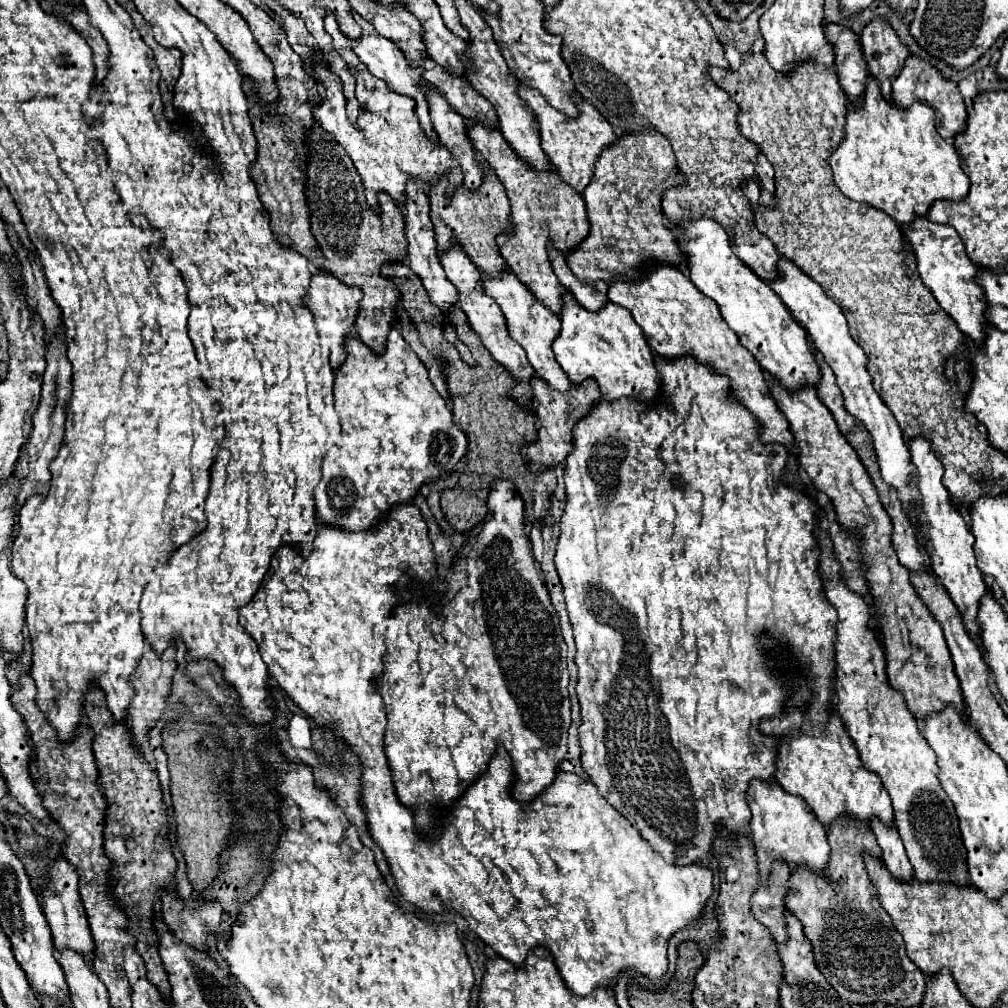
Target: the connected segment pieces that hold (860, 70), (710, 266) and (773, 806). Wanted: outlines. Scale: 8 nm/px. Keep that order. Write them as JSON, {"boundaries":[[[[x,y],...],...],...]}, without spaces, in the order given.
{"boundaries":[[[[824,24],[824,34],[836,50],[834,66],[840,78],[840,86],[848,98],[858,104],[868,80],[868,64],[860,40],[854,36],[854,32],[850,32],[850,28],[838,28],[838,24]]],[[[682,220],[678,228],[678,246],[682,246],[688,278],[694,286],[718,302],[726,324],[738,334],[744,348],[748,348],[762,370],[772,374],[788,390],[800,388],[802,384],[816,386],[820,372],[814,362],[814,354],[808,346],[806,330],[796,324],[784,302],[772,292],[770,284],[754,276],[754,272],[738,260],[730,248],[730,240],[722,226],[714,220]]],[[[752,780],[748,788],[748,804],[752,810],[752,842],[756,850],[758,860],[758,874],[762,884],[768,884],[770,868],[776,860],[786,862],[790,868],[806,866],[816,874],[826,876],[828,858],[830,858],[830,846],[826,838],[826,828],[818,824],[808,804],[792,794],[786,794],[780,784],[774,780],[772,784]]]]}

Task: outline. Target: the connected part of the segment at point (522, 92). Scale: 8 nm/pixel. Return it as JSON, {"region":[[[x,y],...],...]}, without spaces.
{"region":[[[518,84],[518,96],[528,104],[530,110],[534,110],[536,114],[536,122],[540,126],[540,138],[542,138],[542,150],[546,152],[546,156],[550,158],[550,162],[554,164],[554,168],[558,170],[558,174],[562,176],[564,182],[568,182],[572,188],[576,188],[580,194],[584,192],[584,188],[588,186],[592,172],[594,172],[594,162],[600,156],[600,152],[616,140],[616,134],[612,130],[612,126],[608,124],[608,120],[596,112],[596,108],[586,102],[582,96],[578,96],[578,92],[570,94],[570,100],[578,106],[578,116],[570,118],[562,112],[558,112],[556,108],[552,108],[544,96],[538,90],[532,90],[530,86]]]}

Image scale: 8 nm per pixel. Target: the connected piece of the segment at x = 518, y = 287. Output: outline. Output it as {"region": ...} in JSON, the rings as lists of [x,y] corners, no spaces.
{"region":[[[504,270],[498,278],[488,278],[482,272],[482,280],[480,280],[484,292],[496,300],[496,304],[502,308],[506,324],[508,324],[508,332],[510,336],[526,350],[528,360],[536,372],[536,376],[540,376],[542,380],[546,380],[554,390],[558,392],[566,392],[572,384],[566,376],[566,372],[562,372],[560,364],[554,358],[552,352],[552,340],[558,336],[560,332],[560,316],[550,312],[550,308],[546,308],[538,298],[534,298],[534,294],[530,292],[530,288],[526,284],[522,284],[518,280],[518,276],[510,270]]]}

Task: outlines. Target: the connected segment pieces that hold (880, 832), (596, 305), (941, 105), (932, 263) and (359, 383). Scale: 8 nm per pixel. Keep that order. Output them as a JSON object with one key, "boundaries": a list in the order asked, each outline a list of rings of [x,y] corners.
{"boundaries":[[[[872,820],[872,832],[876,834],[876,840],[882,848],[884,866],[890,870],[890,874],[902,882],[910,882],[914,878],[912,866],[908,862],[906,850],[902,846],[902,840],[898,836],[896,828],[886,828],[878,820]]],[[[548,242],[548,254],[550,254],[550,260],[552,260],[552,268],[554,268],[554,274],[558,276],[558,280],[562,282],[564,288],[568,288],[576,300],[588,308],[588,310],[600,310],[602,304],[608,300],[606,298],[606,290],[608,290],[608,284],[598,280],[594,284],[582,284],[568,268],[566,260],[564,260],[564,254],[558,252],[550,242]]],[[[910,56],[904,62],[904,68],[902,68],[900,76],[892,84],[892,96],[894,96],[894,104],[902,106],[902,108],[910,106],[912,102],[928,104],[936,112],[938,132],[946,140],[954,138],[966,126],[966,104],[964,104],[964,98],[962,98],[962,94],[958,90],[958,84],[944,78],[944,74],[936,66],[932,66],[930,62],[918,58],[918,56]]],[[[916,216],[910,224],[902,226],[902,236],[906,244],[912,248],[912,254],[916,258],[916,270],[922,282],[926,284],[926,288],[930,288],[938,304],[954,318],[958,328],[976,344],[982,344],[984,324],[986,324],[986,318],[984,318],[986,296],[984,296],[984,290],[974,282],[976,264],[964,252],[964,244],[958,232],[948,224],[934,224],[928,218]]],[[[392,326],[384,354],[374,354],[356,336],[346,336],[346,360],[334,370],[334,410],[342,424],[342,442],[336,444],[322,462],[322,482],[314,492],[316,516],[324,524],[348,530],[364,530],[382,518],[392,504],[404,504],[416,496],[420,486],[440,474],[450,474],[466,454],[466,434],[452,422],[452,412],[428,378],[426,366],[414,350],[404,342],[402,334]]]]}

